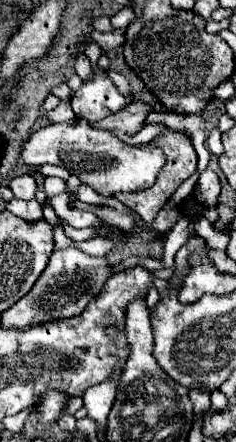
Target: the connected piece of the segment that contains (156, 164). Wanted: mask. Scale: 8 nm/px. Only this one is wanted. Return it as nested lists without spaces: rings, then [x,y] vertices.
[[[71,120],[71,122],[59,122],[59,124],[47,124],[31,134],[31,138],[23,146],[23,162],[33,166],[53,164],[63,166],[71,174],[79,176],[83,184],[91,186],[101,196],[115,196],[119,192],[139,192],[145,188],[151,188],[155,184],[163,164],[167,164],[167,158],[163,156],[161,148],[155,148],[153,144],[139,144],[131,146],[117,138],[109,130],[91,128],[87,120]]]

